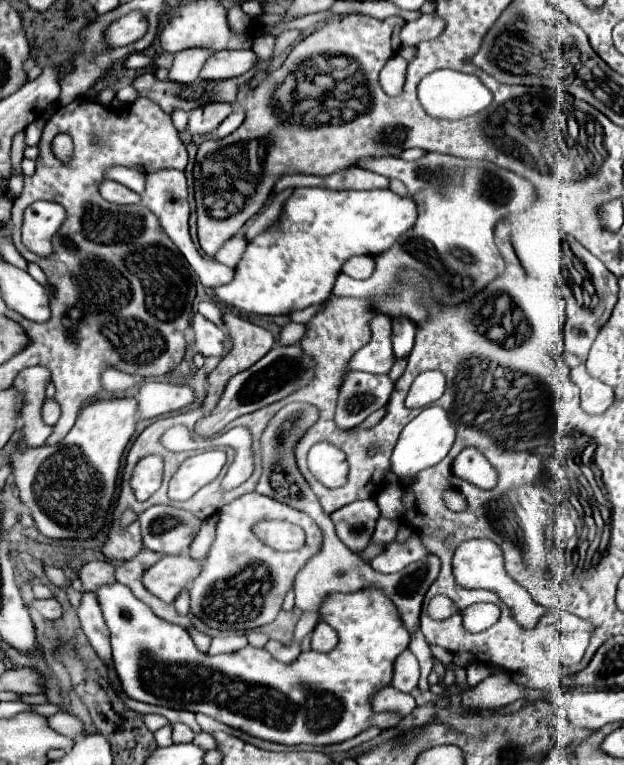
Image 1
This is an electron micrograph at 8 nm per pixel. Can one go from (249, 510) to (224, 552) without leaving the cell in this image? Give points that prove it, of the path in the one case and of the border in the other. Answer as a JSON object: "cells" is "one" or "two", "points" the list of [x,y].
{"cells":"one","points":[[239,536]]}

